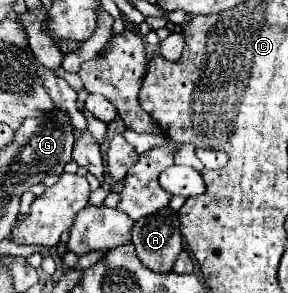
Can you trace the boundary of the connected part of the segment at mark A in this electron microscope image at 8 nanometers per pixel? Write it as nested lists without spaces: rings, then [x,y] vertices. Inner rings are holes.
[[[165,207],[133,225],[131,245],[139,261],[155,273],[169,273],[181,253],[179,217],[171,207]]]

